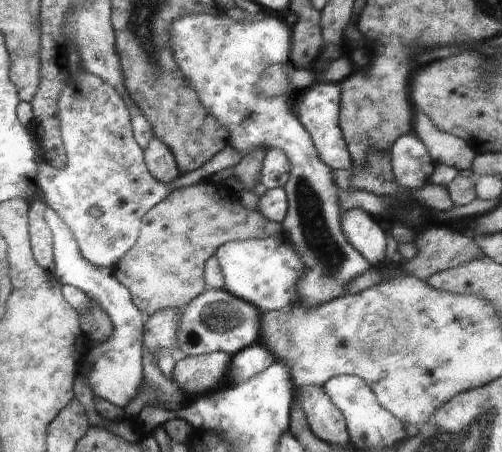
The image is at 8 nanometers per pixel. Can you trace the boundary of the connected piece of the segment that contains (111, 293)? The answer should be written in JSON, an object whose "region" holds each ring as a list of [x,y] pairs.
{"region":[[[49,205],[45,208],[45,222],[51,228],[53,238],[53,260],[55,268],[53,272],[60,282],[72,284],[80,288],[87,294],[97,306],[109,316],[113,325],[111,338],[103,344],[90,342],[89,352],[85,352],[82,365],[79,367],[81,376],[84,375],[89,387],[95,396],[111,402],[113,406],[124,408],[135,398],[137,388],[143,381],[143,350],[141,336],[143,336],[144,314],[139,312],[139,308],[133,304],[130,292],[117,280],[117,273],[105,268],[97,268],[89,264],[81,254],[79,254],[79,244],[73,236],[73,232],[67,228],[57,212]]]}

